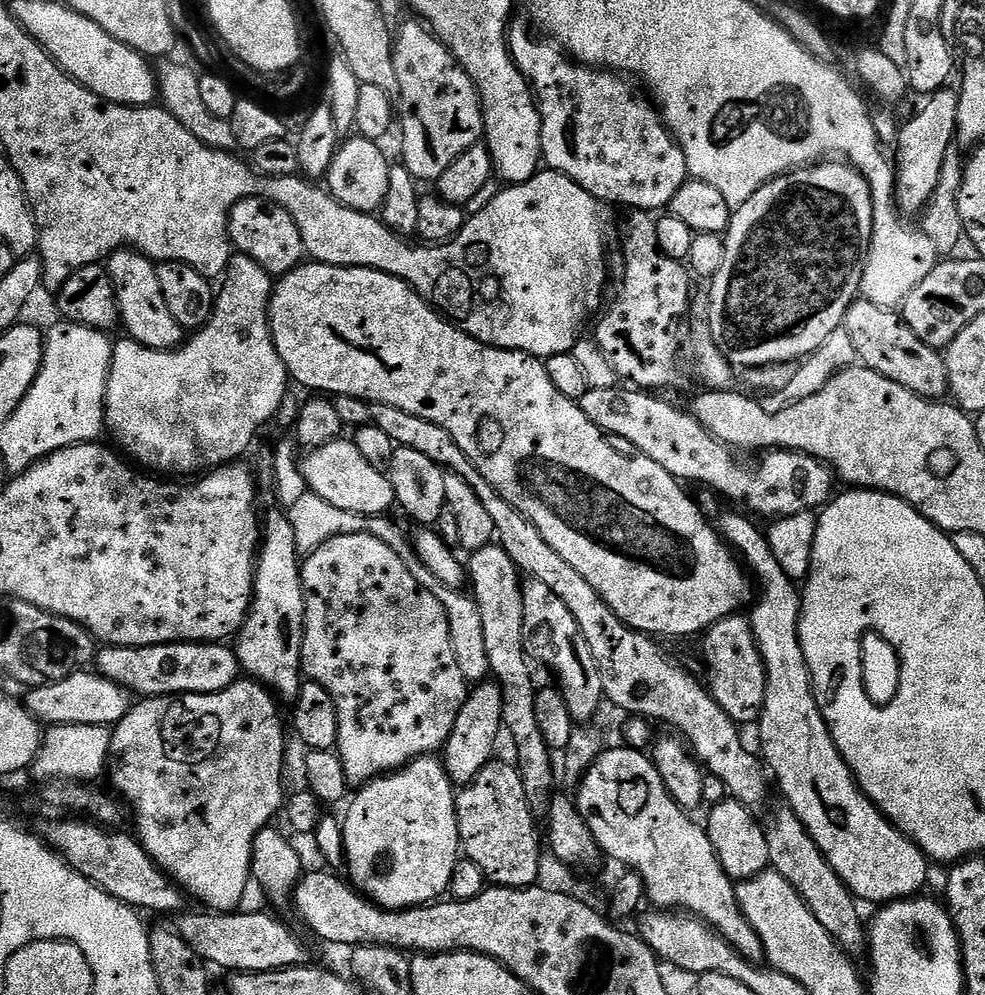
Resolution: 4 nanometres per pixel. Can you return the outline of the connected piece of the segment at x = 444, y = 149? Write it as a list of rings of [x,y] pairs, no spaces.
[[[423,23],[404,24],[398,28],[392,46],[392,62],[396,71],[395,87],[400,88],[398,96],[398,132],[404,135],[403,167],[407,168],[411,176],[417,181],[435,182],[439,180],[442,170],[458,158],[466,150],[481,143],[484,135],[484,110],[480,107],[480,94],[468,73],[461,68],[460,63],[453,56],[439,36],[433,34]]]

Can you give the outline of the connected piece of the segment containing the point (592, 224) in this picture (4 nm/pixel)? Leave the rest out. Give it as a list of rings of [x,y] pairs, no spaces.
[[[540,170],[526,182],[501,187],[501,192],[485,208],[478,209],[473,216],[471,213],[465,219],[464,228],[454,239],[447,240],[444,244],[419,246],[420,248],[411,248],[408,245],[411,243],[405,237],[398,236],[395,232],[389,230],[384,225],[383,220],[375,215],[359,212],[338,203],[327,187],[321,186],[319,183],[305,178],[303,175],[279,177],[278,184],[280,184],[279,203],[283,204],[288,213],[296,219],[296,225],[302,234],[302,242],[304,243],[307,255],[315,263],[333,264],[339,268],[373,268],[379,272],[396,276],[399,280],[407,282],[423,300],[427,300],[437,312],[443,314],[449,321],[459,322],[465,329],[471,330],[470,335],[476,340],[481,340],[484,344],[491,344],[493,348],[506,348],[510,352],[524,352],[528,356],[537,358],[547,358],[549,356],[557,356],[563,352],[571,352],[572,347],[585,335],[584,327],[587,326],[588,319],[590,319],[590,324],[593,317],[597,315],[598,309],[605,303],[604,276],[606,280],[606,268],[604,272],[604,255],[608,252],[608,235],[612,232],[613,209],[605,204],[604,201],[595,200],[591,194],[584,192],[579,186],[567,180],[558,172]]]

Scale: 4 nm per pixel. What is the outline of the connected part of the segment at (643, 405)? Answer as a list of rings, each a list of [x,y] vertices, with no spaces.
[[[632,386],[589,388],[588,393],[578,403],[582,414],[586,414],[586,418],[594,422],[594,426],[598,426],[604,433],[617,440],[630,442],[630,446],[634,446],[643,456],[650,458],[650,462],[658,462],[658,466],[662,466],[666,474],[670,474],[678,481],[687,482],[689,485],[690,483],[712,484],[713,490],[721,492],[726,499],[744,500],[745,506],[749,508],[747,511],[753,517],[799,516],[809,510],[823,509],[824,505],[833,499],[834,472],[823,460],[815,460],[806,452],[787,450],[765,451],[759,458],[753,459],[756,460],[753,464],[747,464],[744,460],[736,460],[737,453],[730,450],[727,444],[721,444],[720,441],[715,440],[696,421],[691,411],[683,412],[682,409],[675,408],[670,401],[659,400],[656,396],[659,395],[648,390],[637,390]]]

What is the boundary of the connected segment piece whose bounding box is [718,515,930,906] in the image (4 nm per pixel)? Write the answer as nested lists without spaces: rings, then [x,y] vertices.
[[[747,515],[744,516],[722,517],[720,524],[718,523],[718,531],[743,557],[754,580],[756,575],[756,580],[760,583],[760,597],[757,598],[752,612],[750,611],[750,619],[756,645],[762,654],[766,670],[766,700],[758,721],[761,748],[759,751],[762,753],[763,763],[770,769],[775,783],[776,780],[780,783],[780,792],[788,799],[785,800],[787,807],[791,808],[792,813],[806,826],[818,850],[822,850],[826,862],[830,862],[838,878],[842,878],[842,882],[852,891],[857,901],[869,900],[870,903],[876,904],[875,906],[883,906],[915,897],[925,891],[924,883],[928,880],[930,861],[909,836],[900,832],[874,807],[872,799],[860,789],[856,777],[848,769],[838,746],[834,746],[834,738],[818,710],[818,702],[812,693],[810,670],[806,666],[806,658],[800,645],[801,593],[794,581],[782,570],[774,549],[768,544],[767,535],[763,531],[759,532],[751,524],[753,521]]]

